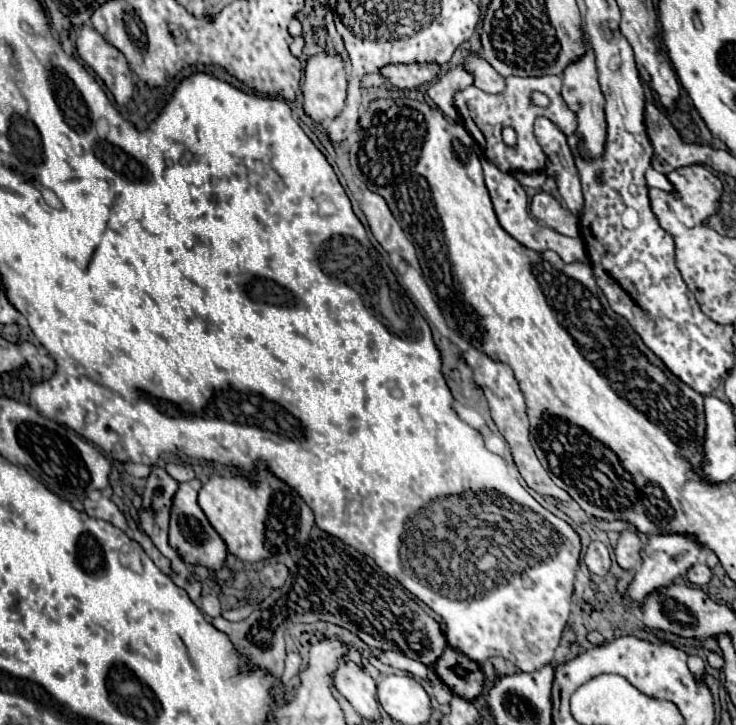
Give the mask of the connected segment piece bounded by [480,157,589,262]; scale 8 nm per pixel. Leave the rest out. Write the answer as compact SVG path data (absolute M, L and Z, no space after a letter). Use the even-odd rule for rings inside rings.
M481 157L480 160L483 176L485 176L485 186L487 186L487 190L489 190L489 196L491 196L495 214L497 214L497 220L499 220L499 224L503 226L505 232L509 232L517 242L521 242L523 246L527 246L527 248L531 248L531 250L537 250L537 252L553 250L553 252L557 252L565 262L577 262L577 260L579 260L579 262L589 262L589 260L587 260L587 252L585 252L585 244L583 244L581 238L563 236L563 234L551 230L549 226L543 226L543 224L539 224L537 220L533 220L533 218L529 216L529 198L525 196L525 190L521 188L521 184L519 184L511 174L503 174L501 170L497 170L495 165L484 157Z

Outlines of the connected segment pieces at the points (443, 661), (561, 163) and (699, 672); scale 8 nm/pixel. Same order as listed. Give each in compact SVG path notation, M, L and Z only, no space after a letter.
M447 648L437 660L437 674L451 688L453 694L475 700L483 692L483 670L477 662L465 658L461 652Z
M547 118L535 120L535 138L541 144L545 156L547 156L547 176L555 178L557 188L561 192L561 198L565 200L567 208L579 216L583 210L583 194L581 194L581 182L577 176L577 168L573 162L573 154L567 146L565 134Z
M689 656L689 670L695 674L697 682L705 682L705 662L699 656Z

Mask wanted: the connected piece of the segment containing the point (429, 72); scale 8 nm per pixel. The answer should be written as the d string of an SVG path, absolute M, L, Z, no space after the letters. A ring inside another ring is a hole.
M399 64L399 66L383 66L379 74L397 90L411 90L423 84L433 82L441 74L441 66L435 64Z

